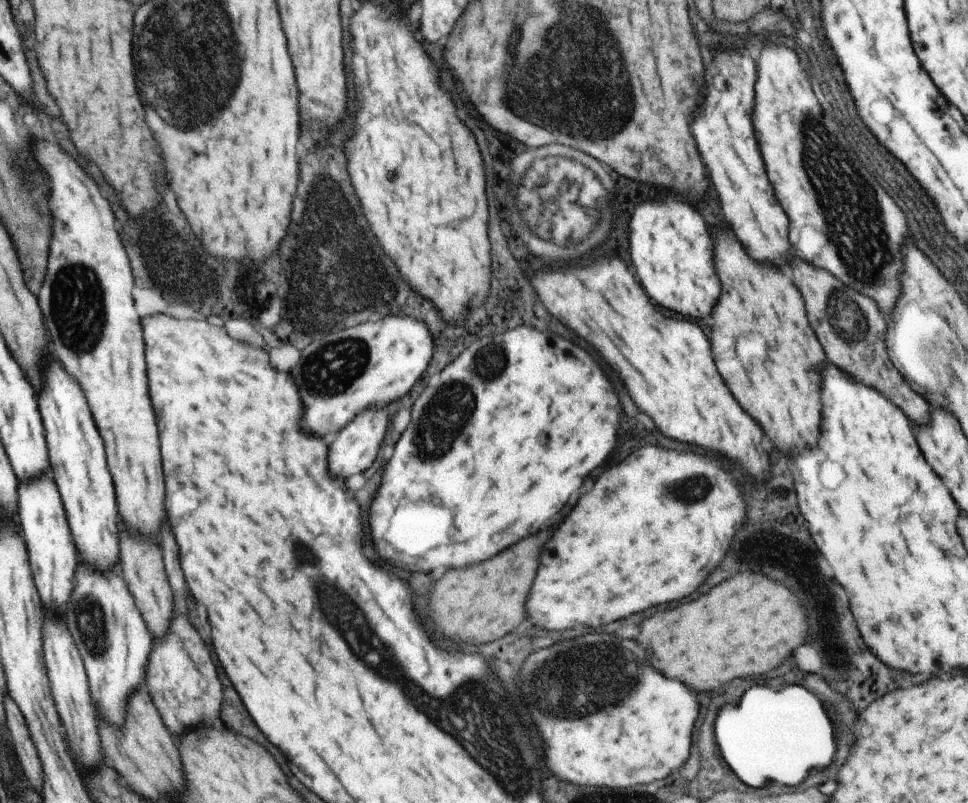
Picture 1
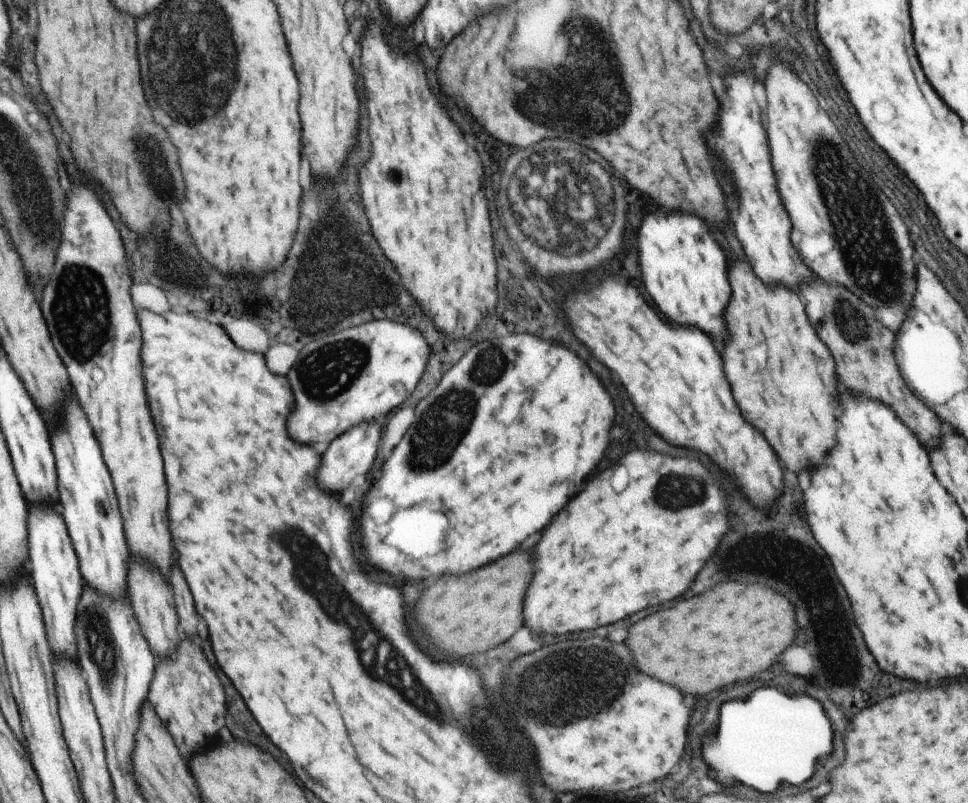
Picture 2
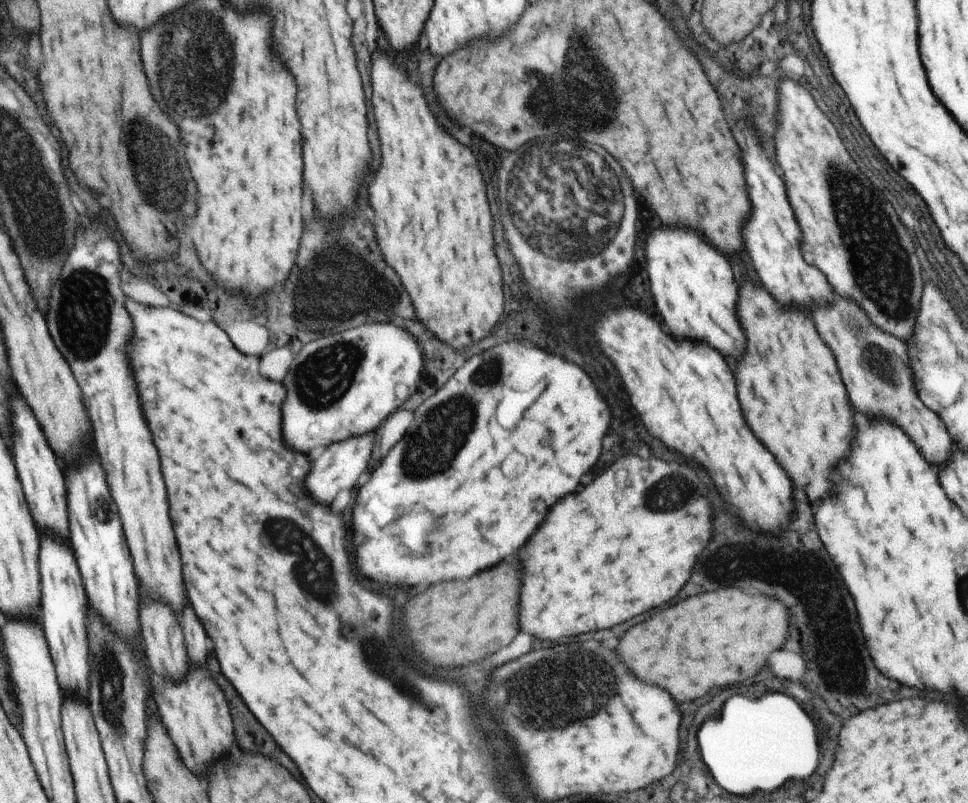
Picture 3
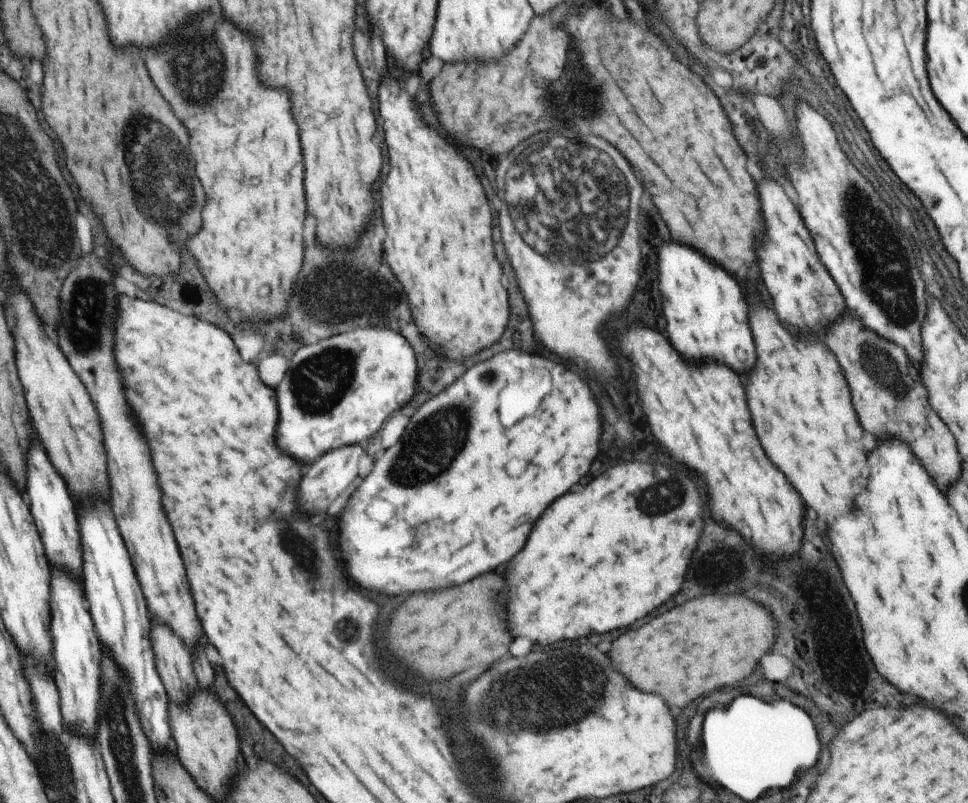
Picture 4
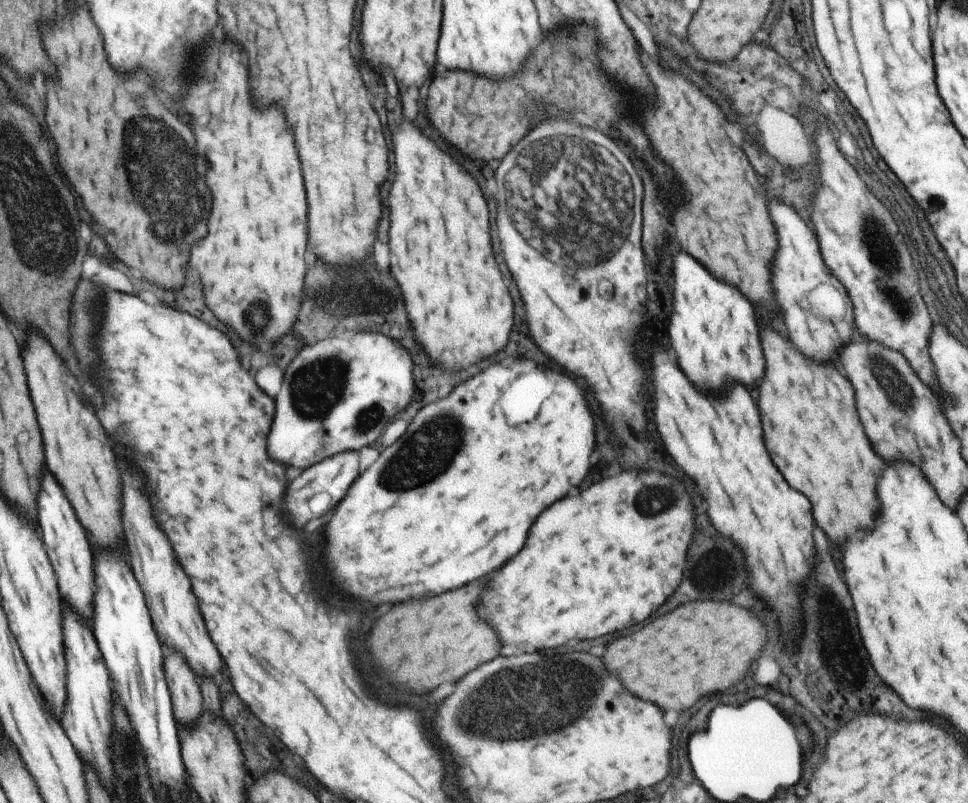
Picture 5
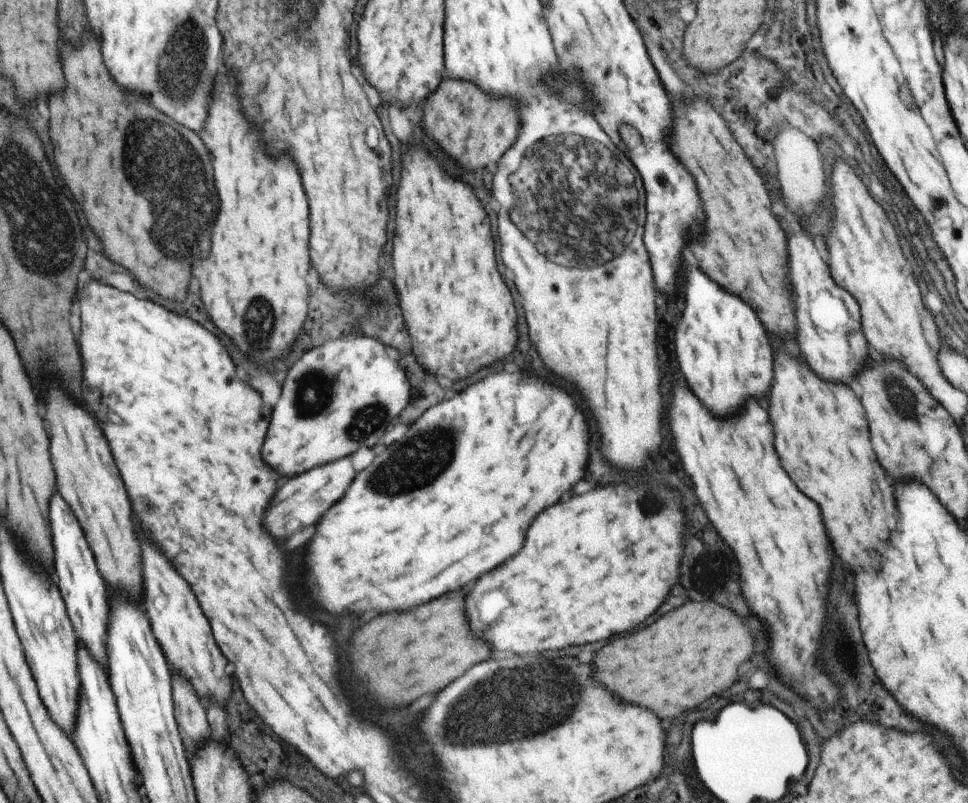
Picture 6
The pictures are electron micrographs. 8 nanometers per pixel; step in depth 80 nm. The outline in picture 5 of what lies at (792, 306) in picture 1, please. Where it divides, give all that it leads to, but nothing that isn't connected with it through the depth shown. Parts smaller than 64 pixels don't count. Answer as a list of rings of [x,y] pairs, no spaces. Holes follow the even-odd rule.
[[[762,330],[762,350],[768,364],[766,376],[760,384],[758,408],[762,414],[766,448],[788,484],[812,502],[816,524],[836,546],[842,546],[848,534],[868,530],[868,526],[876,522],[876,504],[880,502],[876,500],[876,484],[884,470],[884,462],[870,448],[862,422],[858,420],[854,388],[832,364],[814,364],[772,330]]]

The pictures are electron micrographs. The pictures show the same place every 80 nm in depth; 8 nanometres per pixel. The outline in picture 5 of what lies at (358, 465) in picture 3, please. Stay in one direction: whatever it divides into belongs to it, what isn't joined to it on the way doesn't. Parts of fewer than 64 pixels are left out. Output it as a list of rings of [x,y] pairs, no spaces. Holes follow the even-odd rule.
[[[344,451],[334,456],[325,458],[323,461],[304,470],[298,478],[294,478],[288,484],[288,492],[284,496],[284,514],[286,524],[294,524],[296,528],[302,528],[310,520],[316,520],[324,516],[328,510],[332,510],[348,492],[352,482],[358,478],[358,453],[359,451]]]

